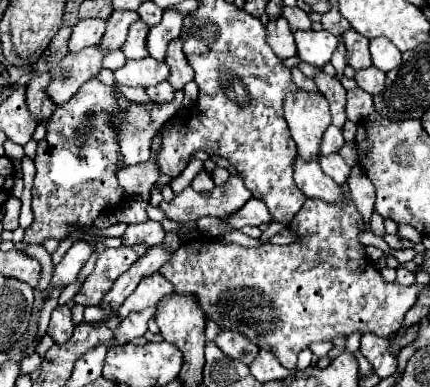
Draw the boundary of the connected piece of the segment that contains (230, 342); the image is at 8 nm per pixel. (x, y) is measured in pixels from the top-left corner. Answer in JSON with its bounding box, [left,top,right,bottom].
[215,331,259,365]

